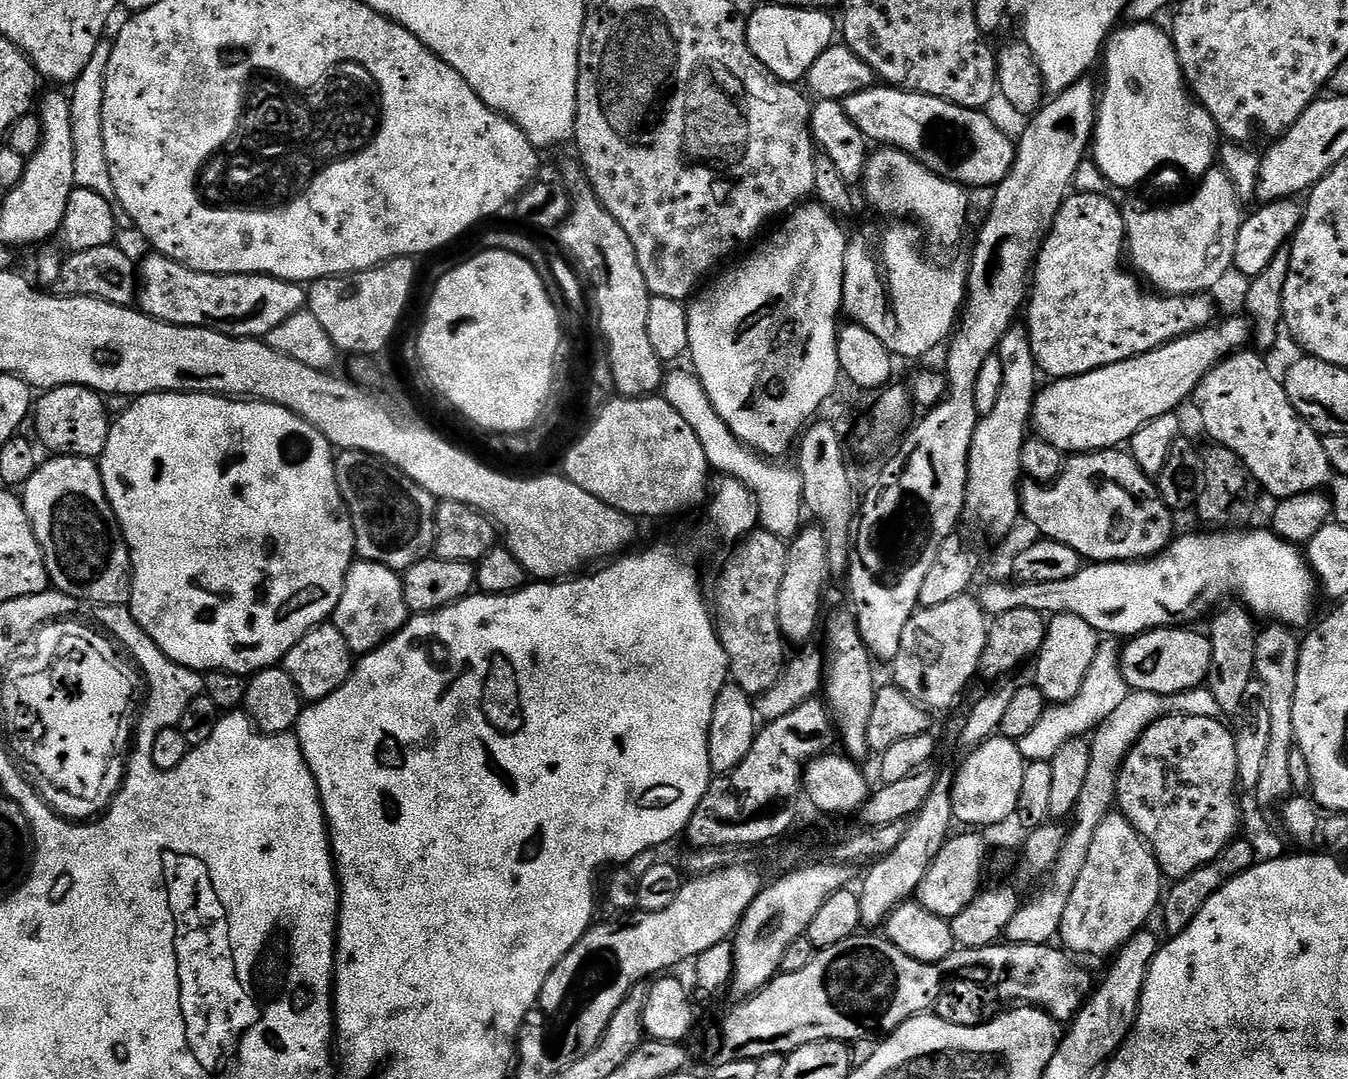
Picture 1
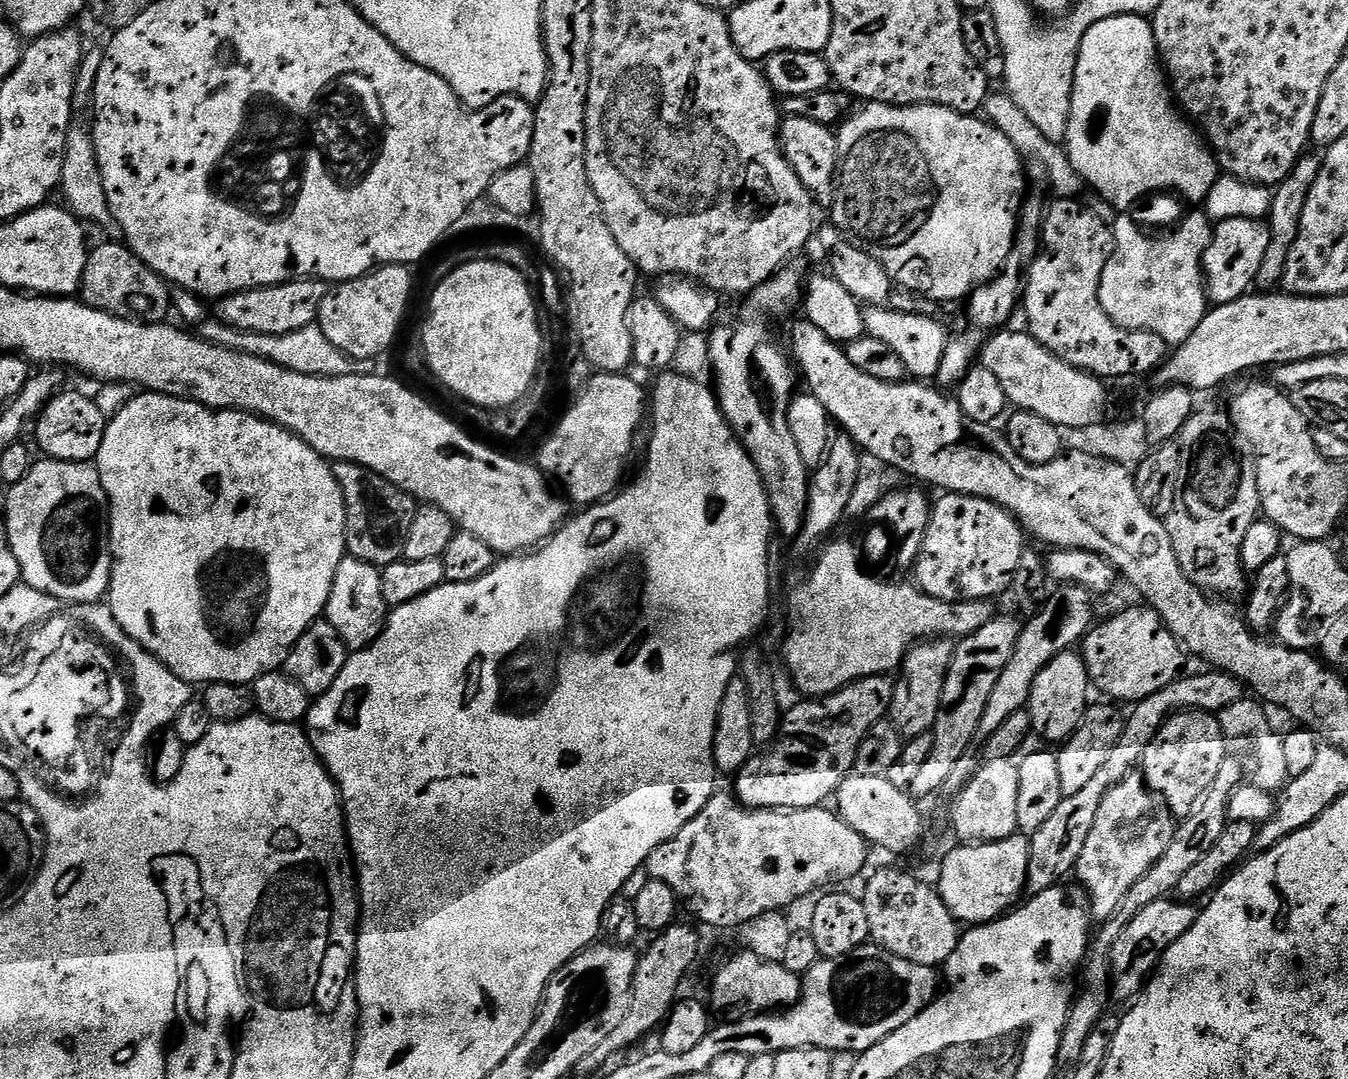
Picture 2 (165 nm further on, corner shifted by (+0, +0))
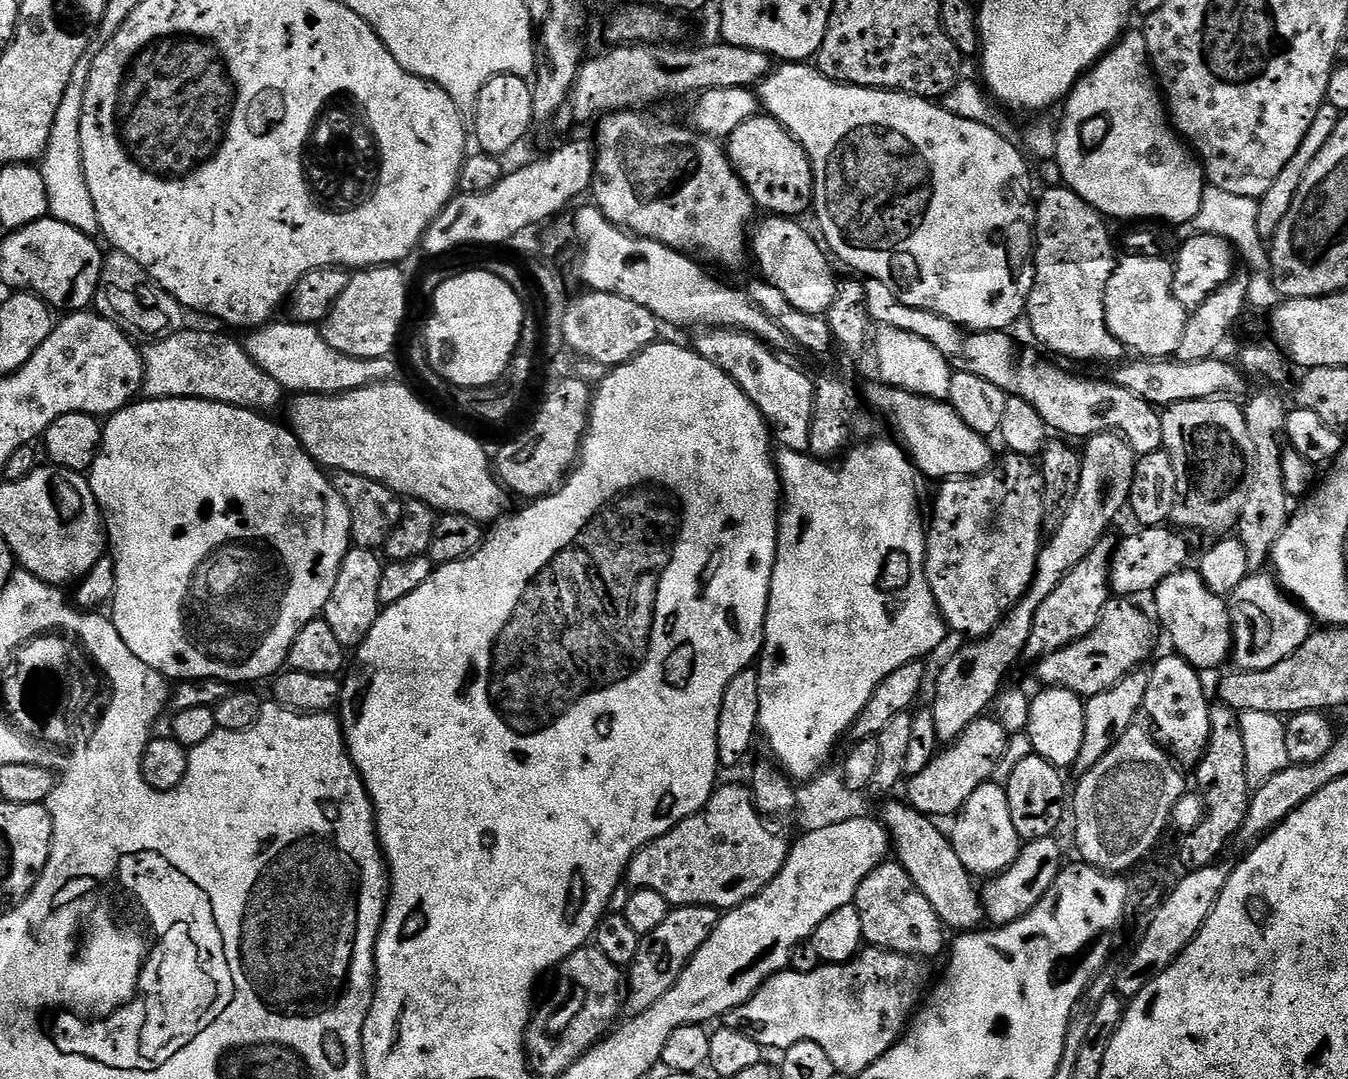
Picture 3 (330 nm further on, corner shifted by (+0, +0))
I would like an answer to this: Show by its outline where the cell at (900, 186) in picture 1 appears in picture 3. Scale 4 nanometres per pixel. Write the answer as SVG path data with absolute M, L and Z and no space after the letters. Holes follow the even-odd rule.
M784 62L773 67L760 81L758 97L763 111L774 117L804 147L810 158L816 187L814 213L816 212L816 220L820 223L819 235L827 251L837 261L840 259L842 263L849 264L856 271L853 273L861 277L890 286L890 290L894 290L894 294L906 306L930 310L970 332L1002 332L1011 329L1011 324L1019 316L1021 319L1025 315L1032 282L1028 278L1016 280L1016 275L1023 270L1027 260L1029 263L1030 253L1034 248L1036 210L1034 200L1028 197L1028 191L1032 188L1032 176L1028 173L1029 161L1019 147L1015 148L1012 140L1002 138L1002 134L990 130L990 126L966 122L966 118L958 118L939 103L924 100L911 92L855 88L853 84L839 84L837 80L823 76L819 68L808 62Z

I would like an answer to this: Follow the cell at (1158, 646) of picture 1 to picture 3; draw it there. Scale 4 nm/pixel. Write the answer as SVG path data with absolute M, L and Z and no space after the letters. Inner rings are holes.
M1109 599L1102 610L1098 626L1094 626L1094 630L1086 634L1086 638L1076 640L1070 646L1051 652L1038 661L1035 665L1036 676L1041 680L1041 685L1065 688L1081 698L1109 692L1119 680L1153 659L1152 647L1156 644L1158 628L1153 617L1149 616L1131 599Z

